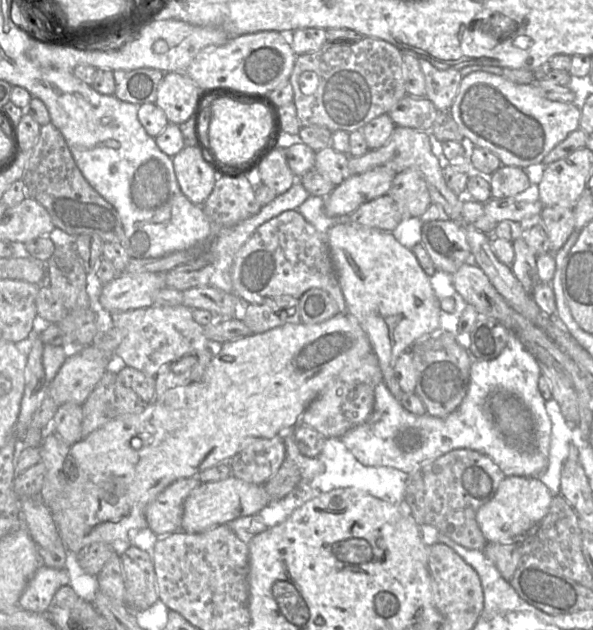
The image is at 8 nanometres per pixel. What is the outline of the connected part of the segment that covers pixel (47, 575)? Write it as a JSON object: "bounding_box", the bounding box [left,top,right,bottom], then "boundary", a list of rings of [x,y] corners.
{"bounding_box":[18,564,69,614],"boundary":[[[42,564],[33,574],[18,600],[21,609],[48,614],[53,608],[53,599],[61,586],[69,585],[66,568],[54,569]]]}

